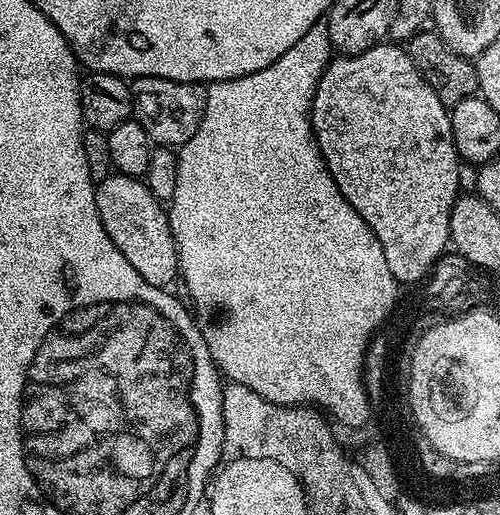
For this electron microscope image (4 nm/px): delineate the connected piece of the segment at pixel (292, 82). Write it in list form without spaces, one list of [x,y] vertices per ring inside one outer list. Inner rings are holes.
[[[319,22],[312,26],[312,30],[308,30],[308,34],[304,34],[304,38],[300,38],[300,42],[296,42],[296,46],[292,46],[292,50],[280,54],[280,58],[276,58],[272,66],[264,66],[264,70],[256,74],[213,81],[206,88],[204,118],[200,118],[196,134],[192,134],[192,138],[188,138],[188,142],[177,149],[176,194],[168,202],[168,215],[172,238],[178,251],[180,280],[181,283],[186,283],[186,292],[194,299],[192,308],[196,313],[198,329],[202,331],[204,342],[219,373],[227,381],[248,386],[248,390],[260,394],[260,398],[271,400],[273,404],[299,406],[321,402],[333,412],[339,412],[342,420],[356,422],[362,404],[358,389],[360,350],[366,344],[366,332],[374,329],[376,318],[380,318],[382,311],[390,306],[392,296],[397,293],[390,280],[392,270],[388,270],[388,262],[384,259],[384,250],[380,250],[376,234],[372,234],[368,222],[364,222],[364,218],[356,214],[344,194],[340,194],[314,137],[310,107],[314,101],[318,79],[324,74],[331,59],[329,28],[325,22]]]

